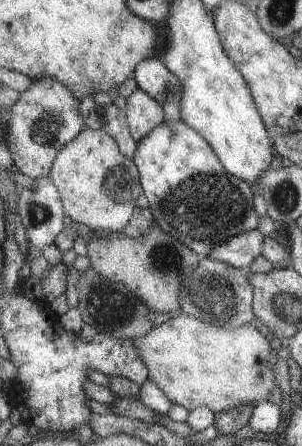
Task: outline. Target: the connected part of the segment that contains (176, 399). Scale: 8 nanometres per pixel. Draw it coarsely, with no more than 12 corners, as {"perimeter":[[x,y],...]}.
{"perimeter":[[181,314],[132,343],[188,412],[267,401],[279,358],[255,320]]}

